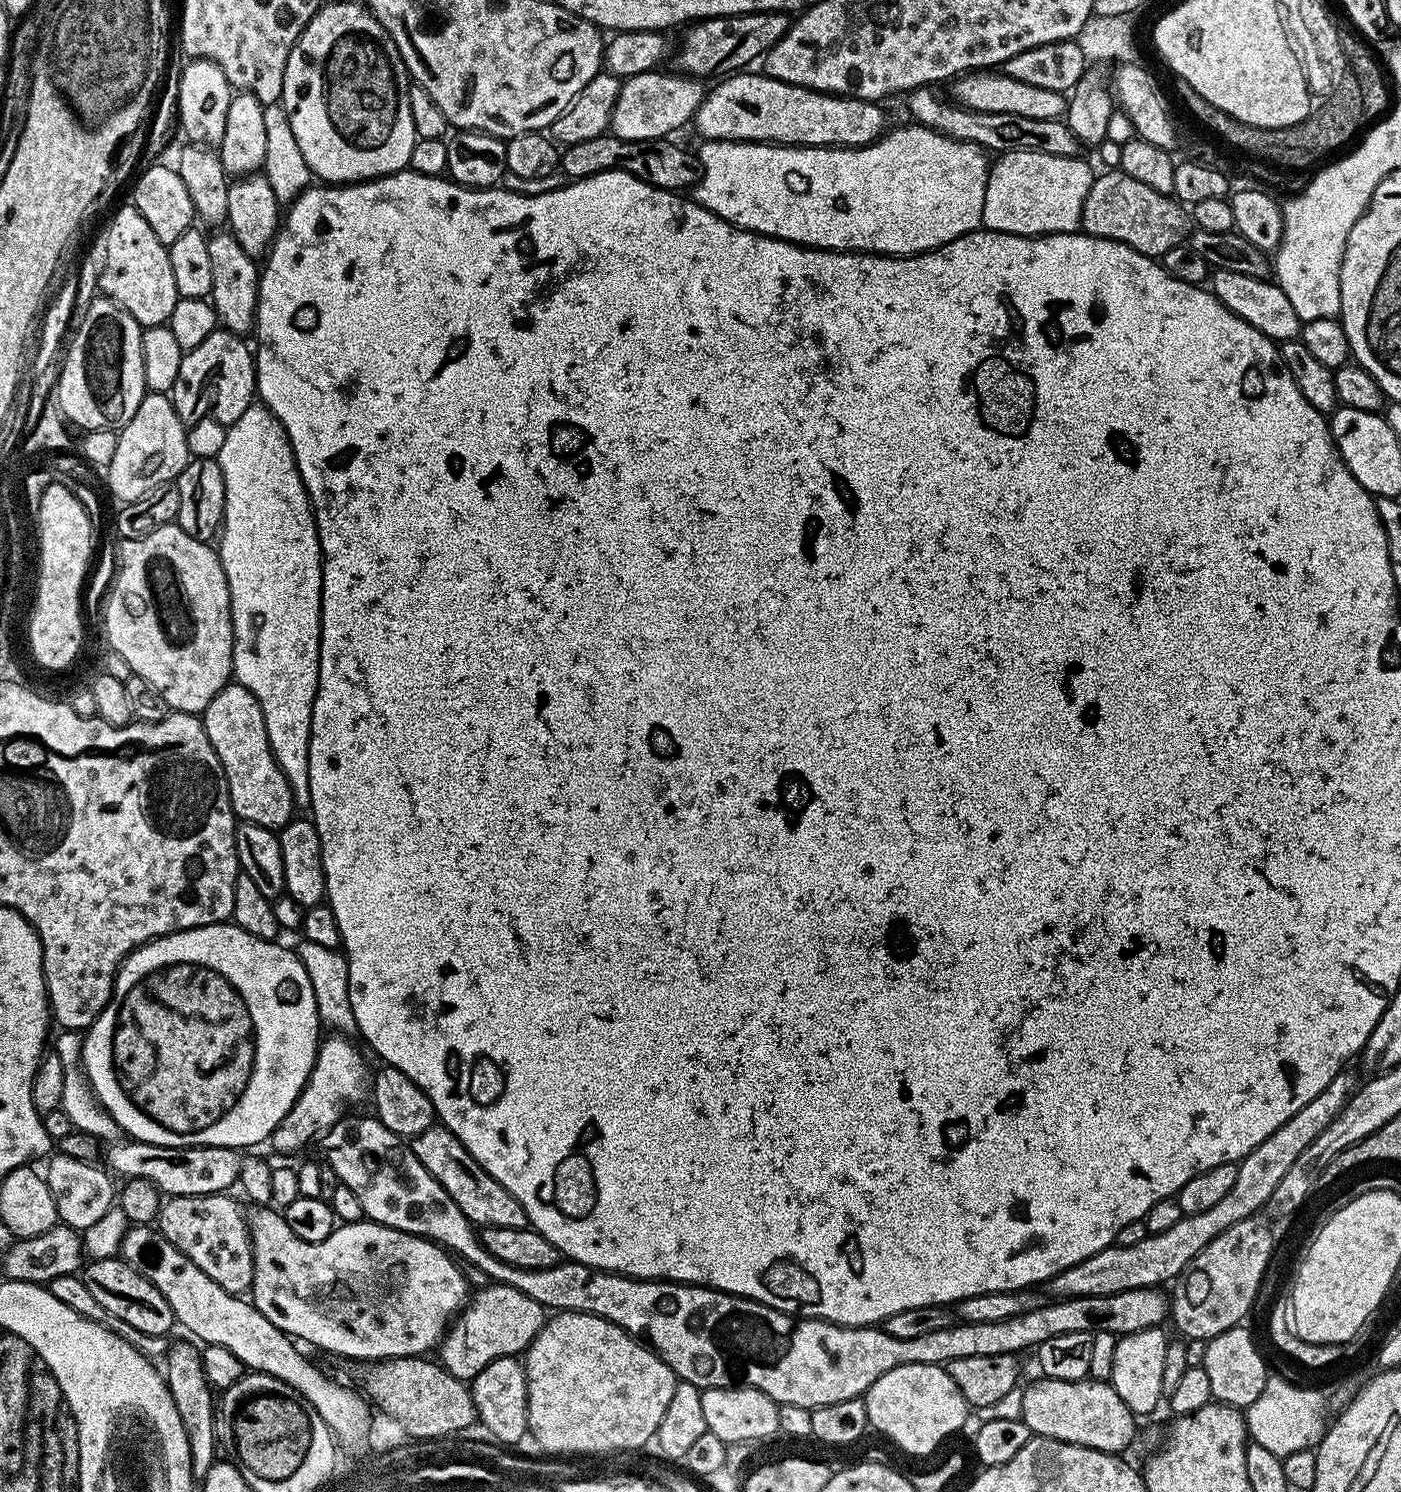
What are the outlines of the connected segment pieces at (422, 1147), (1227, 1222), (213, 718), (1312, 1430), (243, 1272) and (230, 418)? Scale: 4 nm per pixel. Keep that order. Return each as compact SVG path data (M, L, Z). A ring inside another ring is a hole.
M433 1126L422 1130L422 1134L411 1137L410 1147L414 1158L430 1170L430 1174L454 1198L458 1210L473 1226L486 1228L527 1228L529 1227L526 1210L510 1194L510 1190L502 1187L497 1180L490 1178L490 1174L468 1153L466 1146L458 1142L456 1135L443 1126Z
M1351 1071L1340 1072L1332 1079L1330 1086L1318 1096L1307 1103L1302 1110L1298 1110L1293 1118L1285 1122L1266 1142L1262 1142L1250 1154L1238 1164L1238 1179L1234 1182L1234 1190L1218 1202L1218 1206L1210 1210L1202 1210L1197 1216L1183 1216L1178 1226L1170 1226L1165 1232L1153 1232L1138 1246L1126 1246L1117 1248L1109 1246L1098 1254L1094 1254L1089 1260L1083 1260L1072 1268L1067 1268L1062 1274L1058 1274L1052 1280L1045 1280L1042 1291L1048 1298L1071 1298L1073 1296L1109 1296L1115 1292L1125 1292L1135 1288L1151 1288L1164 1286L1167 1280L1172 1280L1181 1275L1191 1264L1192 1259L1199 1254L1218 1234L1225 1232L1227 1228L1233 1228L1235 1224L1245 1223L1264 1203L1275 1197L1282 1178L1286 1176L1286 1170L1298 1162L1302 1150L1322 1134L1322 1130L1328 1126L1339 1112L1342 1111L1347 1101L1358 1086L1358 1079L1350 1074Z
M229 682L210 702L202 719L206 738L210 738L210 746L214 746L214 754L218 754L218 762L224 771L232 812L237 821L271 830L291 824L294 819L292 811L296 808L296 800L292 797L294 784L288 780L272 753L258 698L241 684Z
M1269 1379L1262 1394L1246 1410L1246 1432L1258 1446L1278 1457L1315 1449L1326 1431L1326 1400L1312 1388L1299 1388L1284 1380Z
M231 1195L173 1196L160 1205L158 1228L167 1240L202 1274L214 1278L233 1294L244 1294L252 1286L252 1239L248 1236L245 1213L231 1200Z
M217 330L184 354L182 366L178 366L178 378L174 382L172 404L178 410L178 418L186 426L203 424L209 420L221 426L238 422L242 414L254 402L256 390L256 361L248 353L245 341L227 330Z

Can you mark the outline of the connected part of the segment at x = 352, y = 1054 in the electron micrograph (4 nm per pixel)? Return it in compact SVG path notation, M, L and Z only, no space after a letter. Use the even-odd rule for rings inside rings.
M340 1036L325 1039L316 1055L315 1066L301 1089L300 1096L293 1107L298 1112L298 1120L302 1124L310 1124L310 1128L320 1128L323 1132L343 1119L350 1106L356 1105L367 1097L370 1090L370 1071L361 1054Z

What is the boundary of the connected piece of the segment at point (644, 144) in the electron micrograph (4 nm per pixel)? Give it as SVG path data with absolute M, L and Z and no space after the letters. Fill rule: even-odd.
M605 134L598 138L586 138L586 142L569 144L562 152L562 172L572 180L585 180L599 172L629 172L630 175L652 184L656 188L688 190L701 174L697 157L683 152L671 139L625 140L623 135ZM688 188L688 189L684 189Z

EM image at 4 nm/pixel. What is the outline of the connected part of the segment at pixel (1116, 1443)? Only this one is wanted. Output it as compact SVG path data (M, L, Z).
M1040 1378L1033 1388L1025 1387L1021 1410L1024 1425L1037 1437L1060 1440L1064 1444L1081 1444L1083 1448L1093 1448L1099 1452L1123 1453L1123 1448L1132 1440L1136 1432L1137 1417L1128 1409L1126 1402L1118 1398L1108 1382L1062 1382Z

